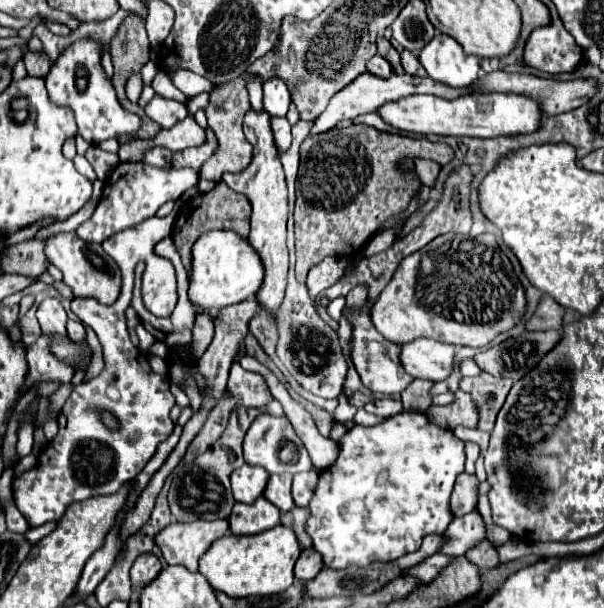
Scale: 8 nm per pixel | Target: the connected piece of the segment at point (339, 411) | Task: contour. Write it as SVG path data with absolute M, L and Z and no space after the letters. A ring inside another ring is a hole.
M343 391L339 395L338 401L339 407L335 409L333 417L335 417L335 419L337 419L339 423L343 423L343 421L349 421L349 419L353 419L353 417L355 417L355 413L357 413L357 407L349 403L348 398Z

